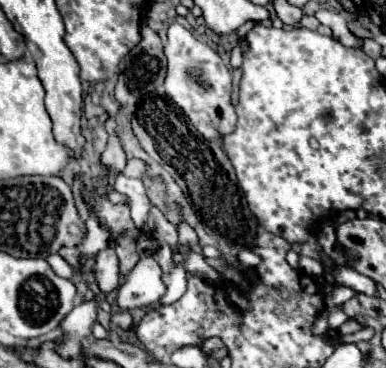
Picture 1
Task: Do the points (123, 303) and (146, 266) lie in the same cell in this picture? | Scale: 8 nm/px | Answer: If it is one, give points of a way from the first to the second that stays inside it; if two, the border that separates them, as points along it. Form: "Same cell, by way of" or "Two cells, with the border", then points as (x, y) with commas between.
Same cell, by way of (123, 298)

